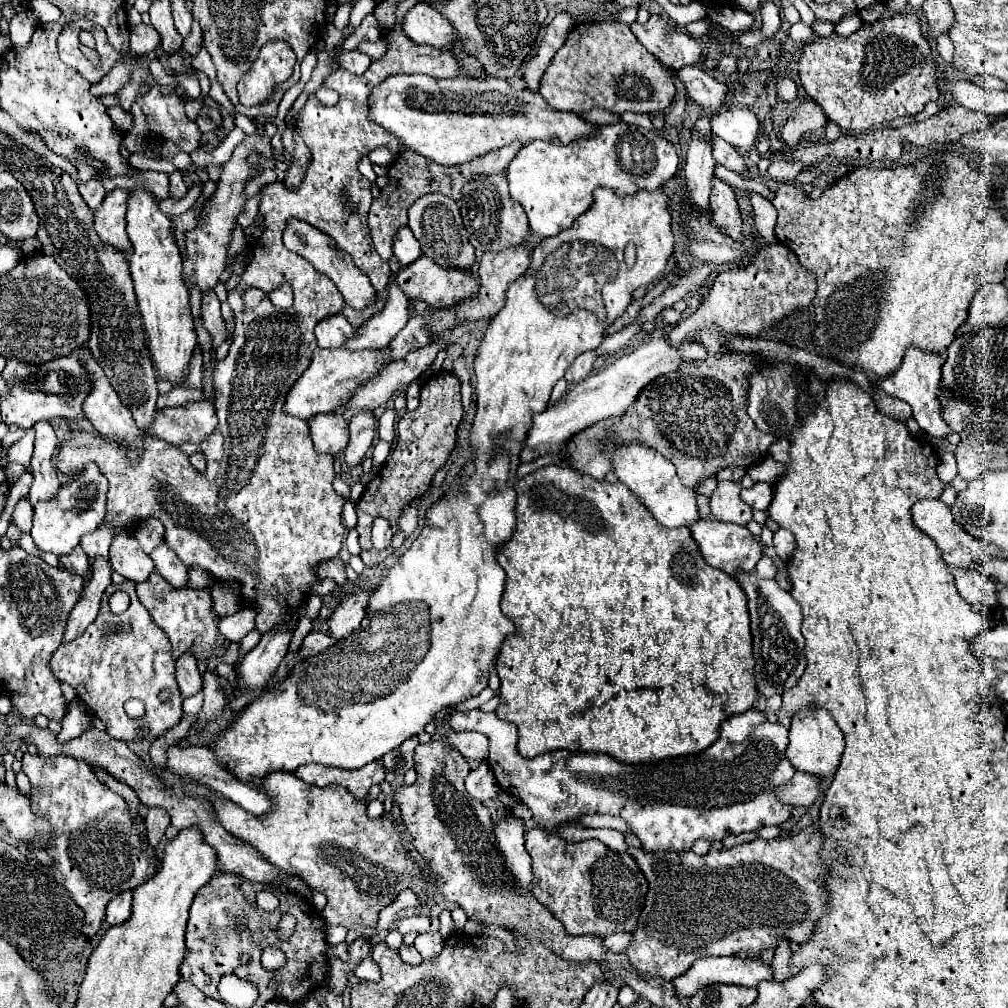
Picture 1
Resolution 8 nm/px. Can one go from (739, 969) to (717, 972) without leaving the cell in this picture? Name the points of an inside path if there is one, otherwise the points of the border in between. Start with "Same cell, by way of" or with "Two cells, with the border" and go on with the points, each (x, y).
Same cell, by way of (729, 973)

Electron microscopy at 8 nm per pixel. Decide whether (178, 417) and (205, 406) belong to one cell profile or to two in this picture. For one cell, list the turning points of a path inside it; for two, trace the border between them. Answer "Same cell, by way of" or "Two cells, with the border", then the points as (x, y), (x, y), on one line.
Same cell, by way of (194, 413)

